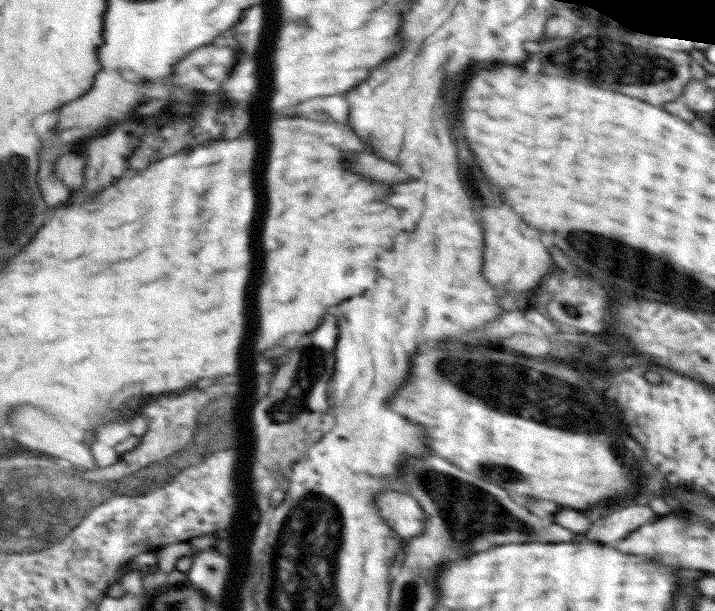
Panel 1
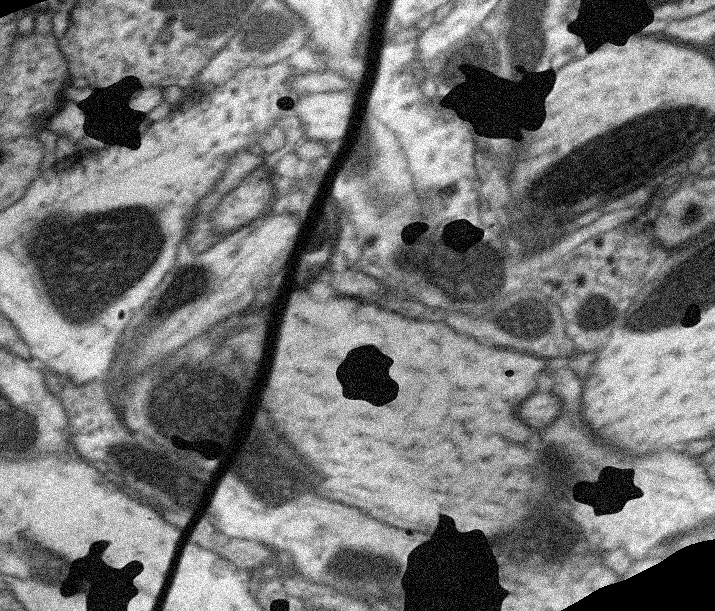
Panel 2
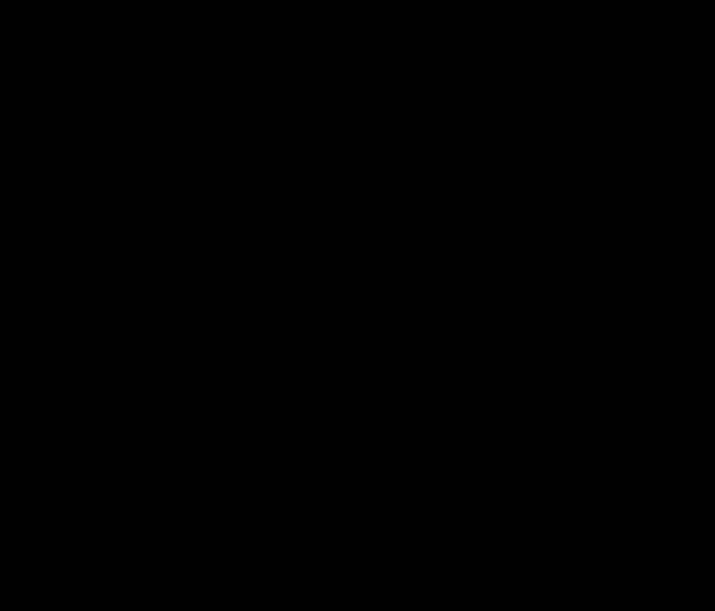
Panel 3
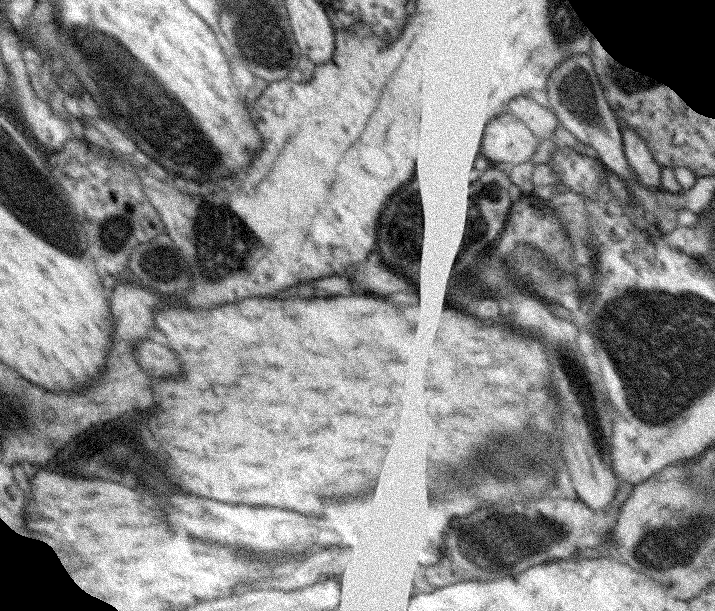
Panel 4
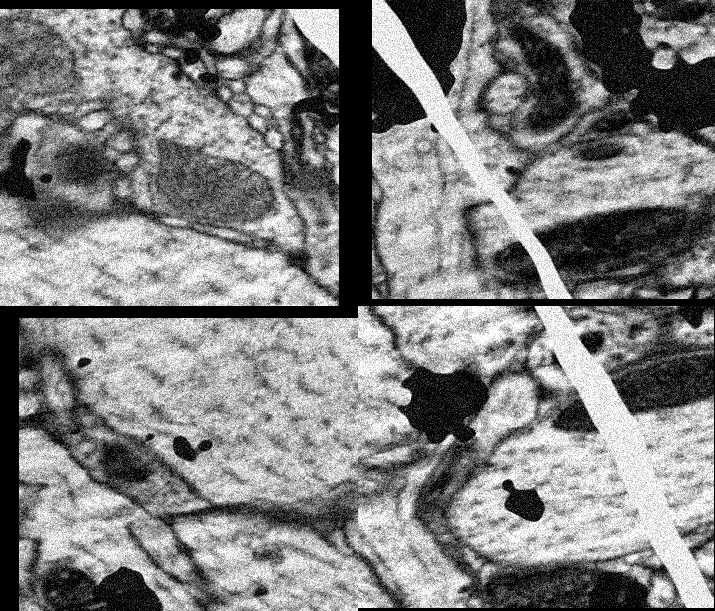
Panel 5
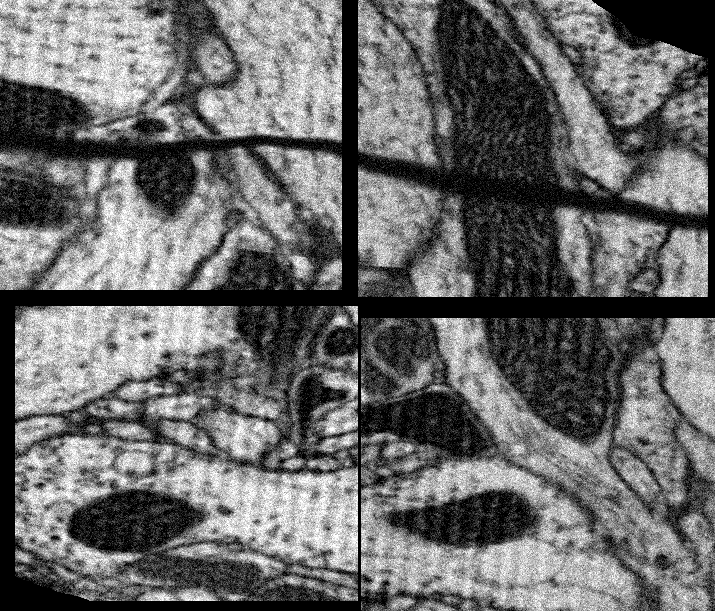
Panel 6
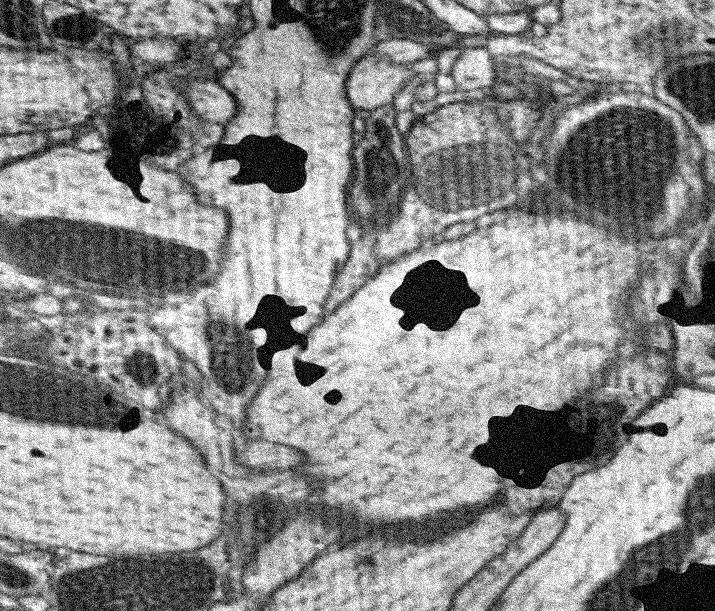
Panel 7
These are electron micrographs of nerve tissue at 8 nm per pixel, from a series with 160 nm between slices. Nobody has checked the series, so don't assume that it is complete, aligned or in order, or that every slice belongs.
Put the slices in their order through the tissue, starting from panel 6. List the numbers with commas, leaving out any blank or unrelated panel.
6, 2, 4, 7, 5, 1

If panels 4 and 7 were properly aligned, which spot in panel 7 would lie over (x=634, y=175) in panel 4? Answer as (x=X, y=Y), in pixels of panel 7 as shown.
(x=487, y=45)

